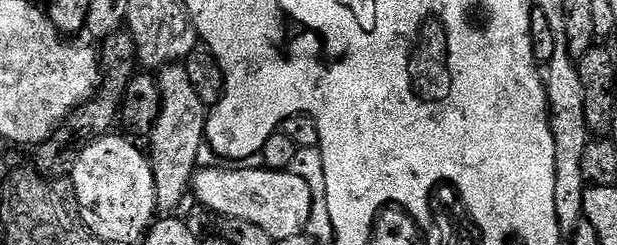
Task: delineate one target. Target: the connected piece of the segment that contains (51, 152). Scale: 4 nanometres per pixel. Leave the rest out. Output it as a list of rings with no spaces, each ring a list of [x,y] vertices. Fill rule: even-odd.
[[[122,30],[100,41],[99,59],[102,77],[96,96],[70,112],[69,117],[58,124],[57,129],[42,144],[36,145],[34,152],[37,153],[33,156],[32,167],[43,177],[51,180],[68,177],[75,162],[79,162],[79,154],[83,154],[83,150],[87,150],[87,146],[91,146],[91,142],[99,137],[110,135],[114,131],[113,123],[118,123],[121,99],[138,67],[133,35],[128,30]]]

